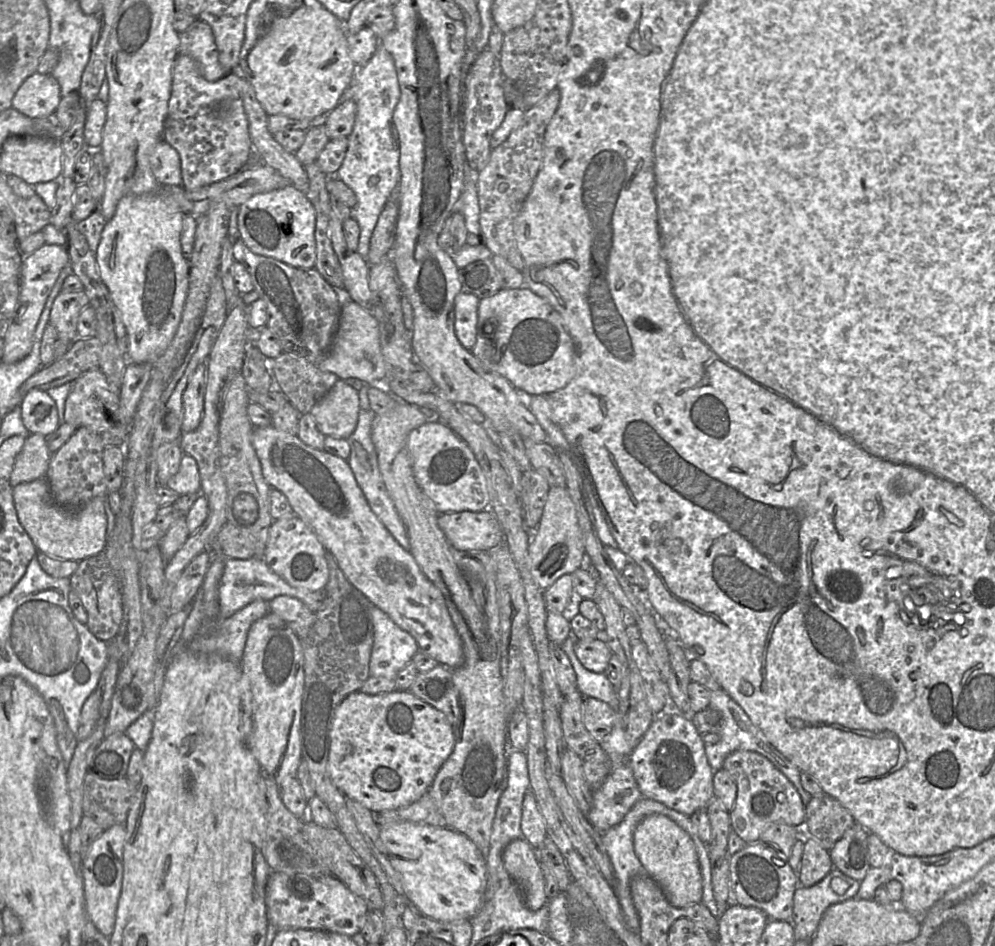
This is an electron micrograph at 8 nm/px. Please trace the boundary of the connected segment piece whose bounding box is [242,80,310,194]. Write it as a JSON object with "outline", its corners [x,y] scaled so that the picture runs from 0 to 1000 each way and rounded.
{"outline":[[[249,85],[243,86],[243,105],[254,156],[262,163],[267,174],[274,177],[298,200],[309,205],[312,196],[307,177],[299,170],[296,162],[288,161],[270,140],[270,122],[259,107],[255,92]]]}

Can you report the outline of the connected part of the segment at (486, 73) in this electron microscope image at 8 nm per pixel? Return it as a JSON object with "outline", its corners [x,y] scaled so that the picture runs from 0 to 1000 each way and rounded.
{"outline":[[[487,51],[480,56],[465,85],[464,149],[471,177],[482,182],[489,174],[496,138],[503,133],[512,114],[506,96],[507,80],[503,59]]]}

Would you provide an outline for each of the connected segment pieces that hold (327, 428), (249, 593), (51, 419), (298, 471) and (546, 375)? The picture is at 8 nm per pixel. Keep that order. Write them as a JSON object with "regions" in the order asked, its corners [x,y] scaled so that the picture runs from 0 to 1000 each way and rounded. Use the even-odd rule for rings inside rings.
{"regions":[[[[341,401],[311,436],[320,455],[327,461],[349,464],[359,450],[360,419],[359,412]]],[[[255,589],[249,592],[227,591],[225,606],[220,621],[221,647],[217,659],[236,649],[239,645],[256,634],[271,635],[279,630],[291,630],[302,634],[314,647],[318,647],[326,632],[326,623],[311,625],[290,618],[284,611],[274,605],[265,590]]],[[[32,411],[27,414],[20,427],[22,444],[31,459],[49,461],[59,451],[56,425],[45,412]]],[[[273,449],[257,451],[253,470],[262,490],[266,508],[288,526],[294,542],[317,563],[327,581],[337,590],[350,614],[403,665],[410,668],[420,685],[445,704],[461,705],[466,697],[464,678],[450,647],[443,625],[425,607],[410,580],[405,579],[379,548],[369,532],[349,487],[326,476],[306,469],[298,460],[278,455]]],[[[528,302],[520,305],[504,305],[492,314],[482,316],[480,325],[479,358],[475,369],[473,370],[473,373],[475,373],[483,382],[487,390],[503,395],[504,397],[509,400],[518,411],[525,412],[532,418],[554,416],[560,412],[567,410],[578,396],[578,383],[575,358],[565,334],[551,319],[551,317],[538,311]],[[489,338],[495,338],[495,342],[497,342],[497,350],[488,353],[485,349],[485,346]]]]}

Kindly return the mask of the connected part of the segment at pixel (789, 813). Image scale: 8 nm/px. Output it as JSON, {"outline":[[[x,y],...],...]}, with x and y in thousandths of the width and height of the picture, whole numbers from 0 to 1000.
{"outline":[[[741,793],[729,801],[726,812],[741,831],[739,850],[733,862],[735,877],[750,892],[764,889],[768,876],[777,870],[807,875],[808,878],[809,852],[805,841],[793,823],[770,800],[756,794]]]}

